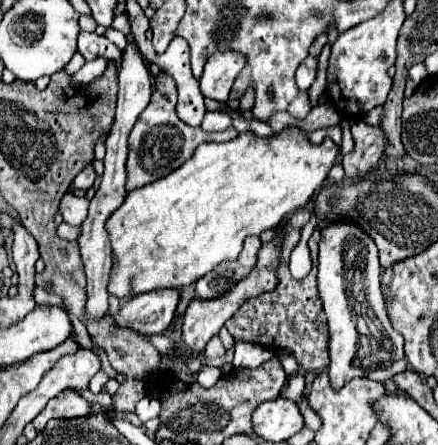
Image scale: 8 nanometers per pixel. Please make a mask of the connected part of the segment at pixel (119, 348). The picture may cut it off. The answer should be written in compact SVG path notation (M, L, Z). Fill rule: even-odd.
M111 316L101 318L101 320L97 320L97 322L85 322L85 326L87 326L89 336L91 336L101 348L105 348L113 370L125 374L125 382L121 384L119 392L115 394L115 400L113 400L114 408L111 410L115 413L122 411L134 412L135 404L145 396L145 380L147 380L155 370L159 370L161 354L157 352L157 348L155 348L147 338L141 338L139 334L129 332L129 330L125 330L125 328L117 328L117 326L113 324L113 318L111 318Z

